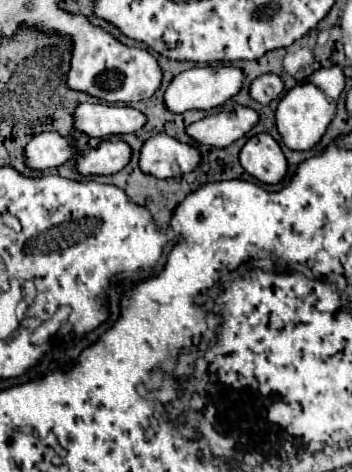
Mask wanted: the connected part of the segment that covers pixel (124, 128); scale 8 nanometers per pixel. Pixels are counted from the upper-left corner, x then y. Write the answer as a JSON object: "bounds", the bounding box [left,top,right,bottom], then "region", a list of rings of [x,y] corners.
{"bounds":[74,104,144,138],"region":[[[80,104],[74,114],[74,130],[88,134],[90,138],[106,138],[118,134],[130,134],[144,126],[142,112],[130,106],[108,104]]]}

